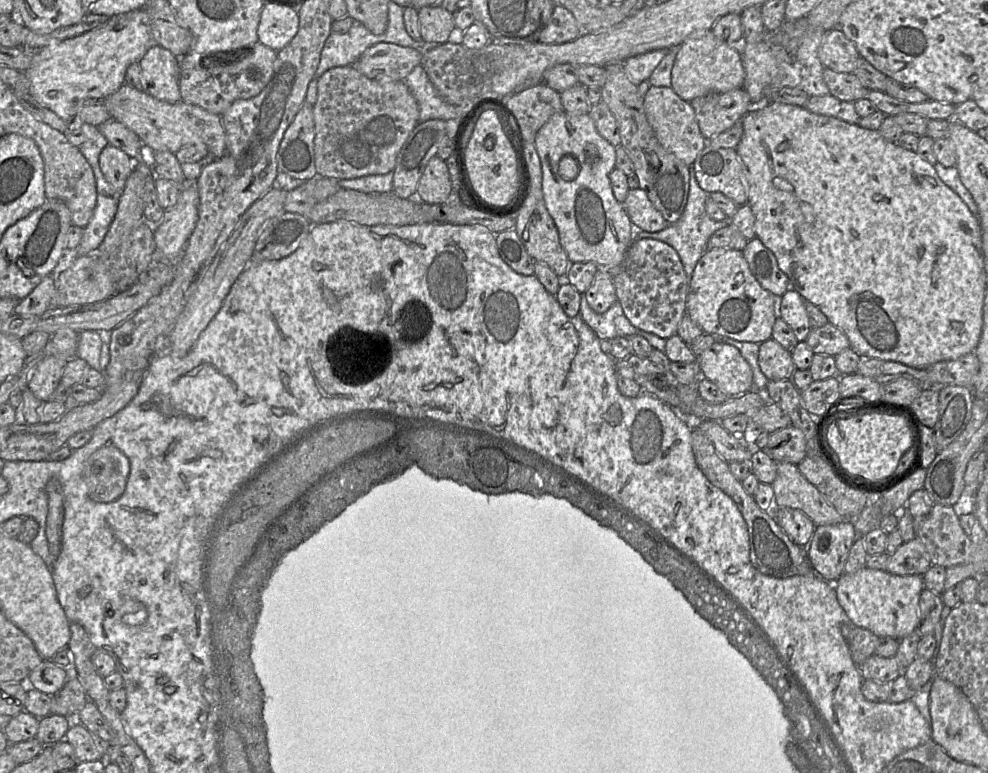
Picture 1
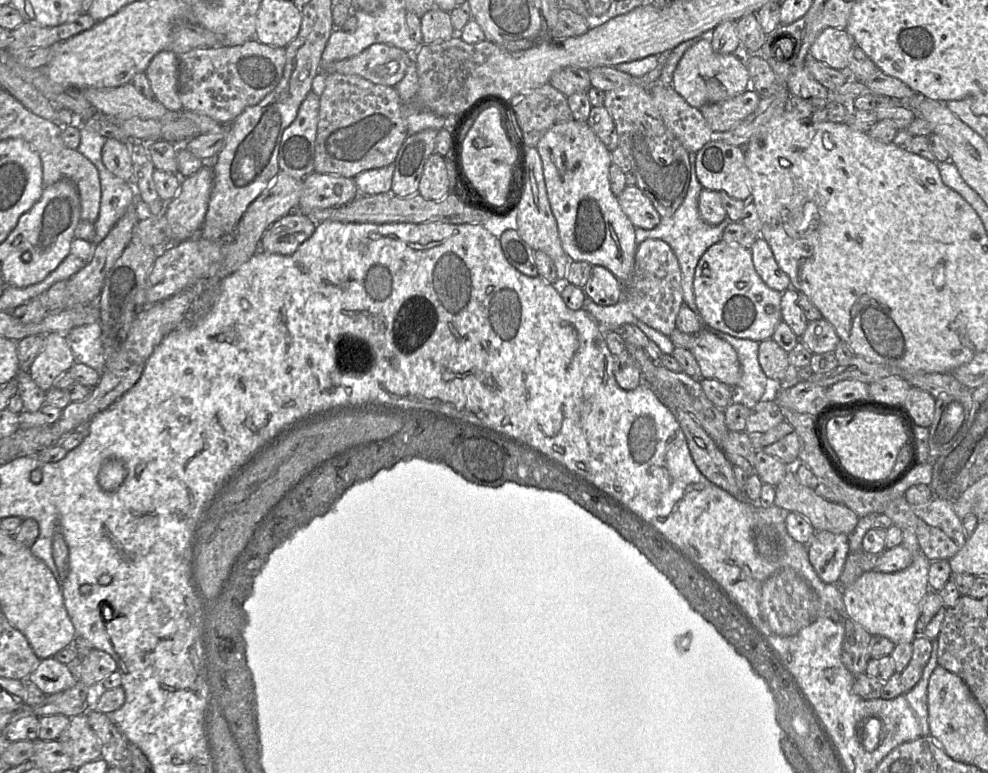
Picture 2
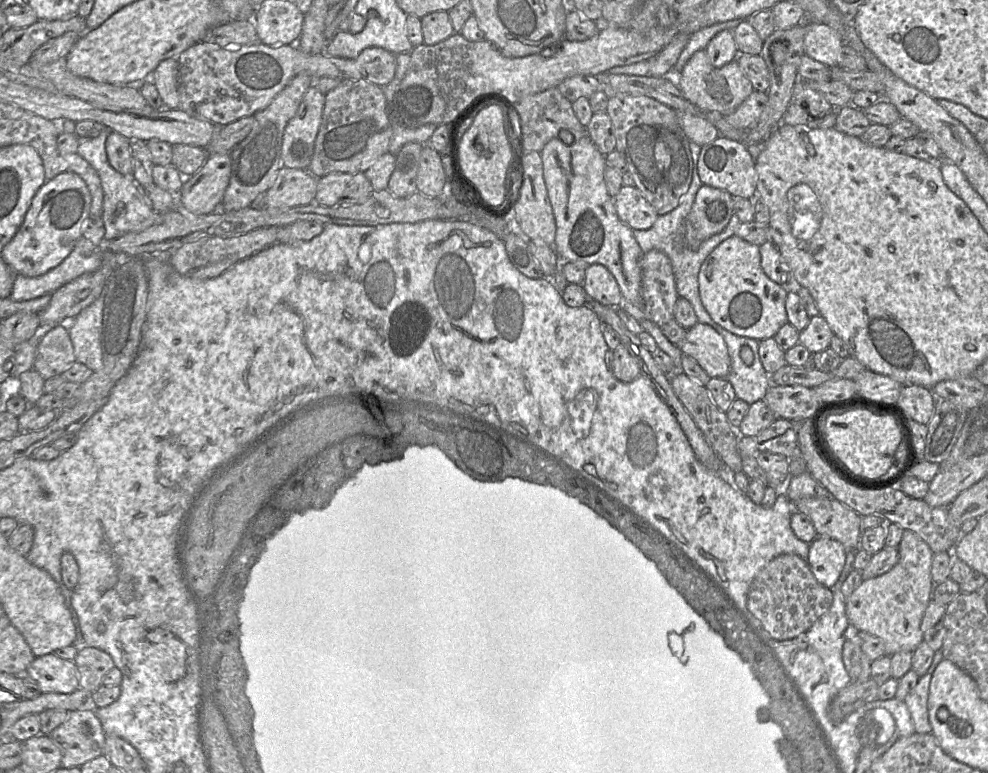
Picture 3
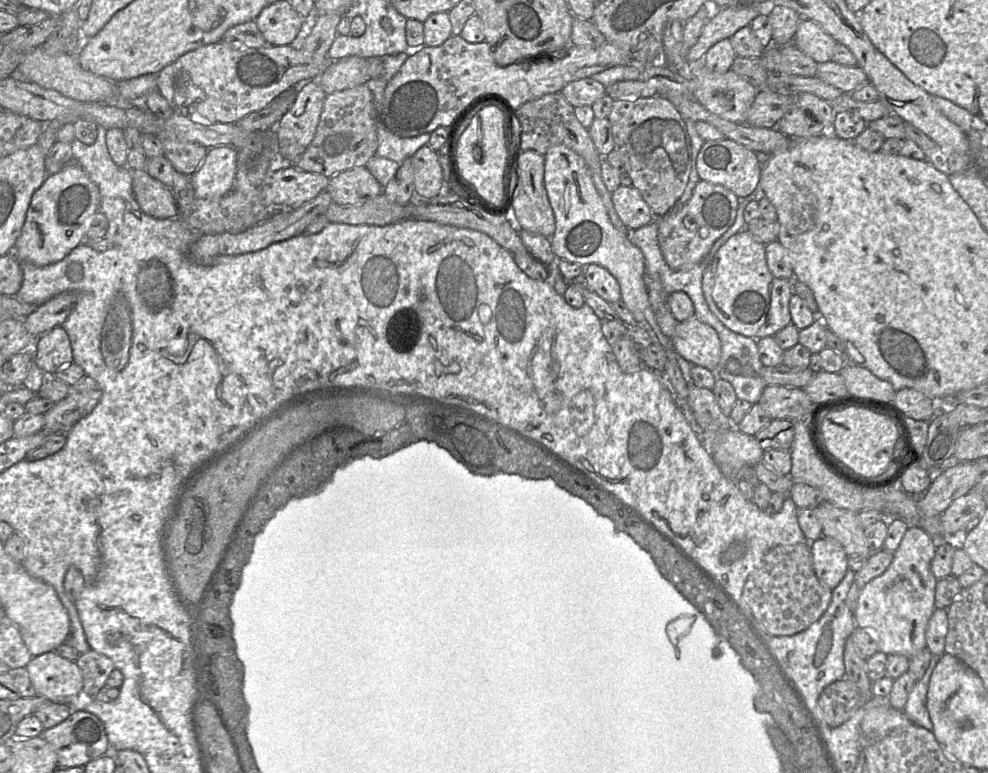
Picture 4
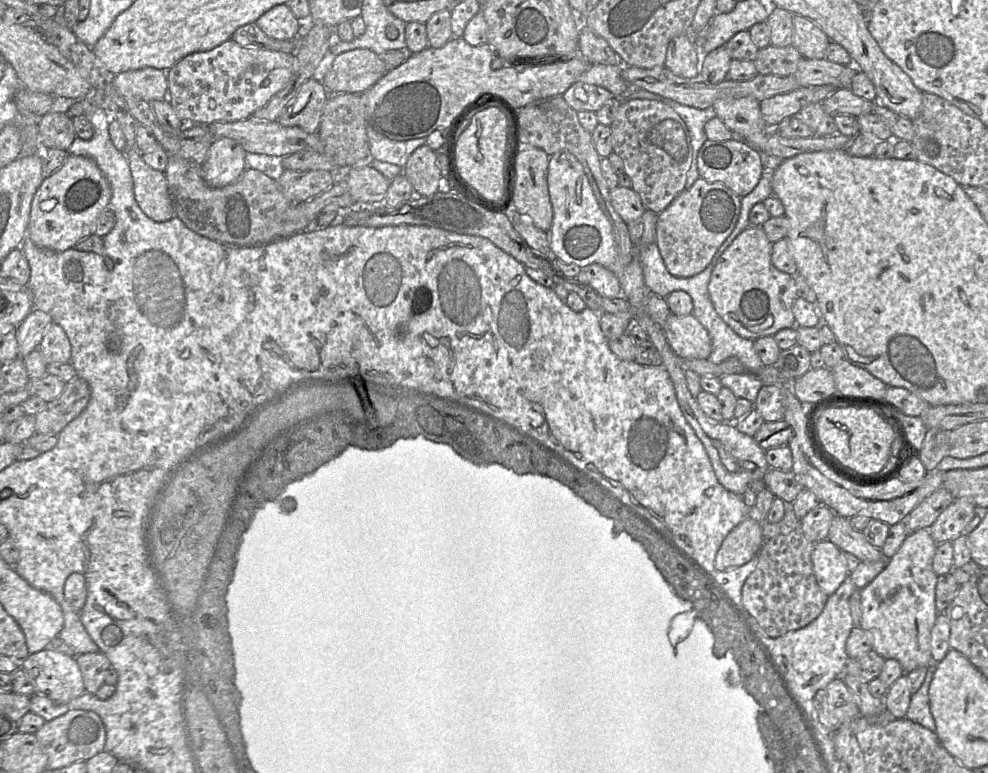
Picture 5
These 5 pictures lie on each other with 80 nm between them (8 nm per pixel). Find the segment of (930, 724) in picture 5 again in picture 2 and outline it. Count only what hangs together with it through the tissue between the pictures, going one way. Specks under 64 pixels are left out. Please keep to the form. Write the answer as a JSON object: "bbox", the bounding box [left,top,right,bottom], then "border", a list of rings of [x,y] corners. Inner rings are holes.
{"bbox":[904,639,938,736],"border":[[[938,639],[932,640],[931,656],[924,667],[921,679],[914,688],[904,694],[921,726],[922,736],[930,735],[928,717],[928,684],[934,669],[938,665],[938,646]]]}

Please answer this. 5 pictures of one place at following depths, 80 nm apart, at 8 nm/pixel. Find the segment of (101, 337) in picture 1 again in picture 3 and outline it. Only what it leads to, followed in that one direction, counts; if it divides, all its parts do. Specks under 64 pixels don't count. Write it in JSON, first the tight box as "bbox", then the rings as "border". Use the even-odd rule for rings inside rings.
{"bbox":[60,295,103,372],"border":[[[99,295],[90,305],[82,309],[73,320],[65,319],[60,324],[67,329],[76,362],[93,372],[102,367],[100,329],[102,323],[103,298]]]}

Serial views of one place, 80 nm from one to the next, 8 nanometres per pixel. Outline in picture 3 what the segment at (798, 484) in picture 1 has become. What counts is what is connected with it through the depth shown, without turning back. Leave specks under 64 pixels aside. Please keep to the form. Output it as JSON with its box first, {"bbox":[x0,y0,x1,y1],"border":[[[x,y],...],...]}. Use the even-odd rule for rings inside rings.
{"bbox":[794,497,863,550],"border":[[[833,497],[802,498],[794,503],[794,511],[809,516],[818,536],[833,538],[847,550],[860,549],[863,533],[862,516]]]}

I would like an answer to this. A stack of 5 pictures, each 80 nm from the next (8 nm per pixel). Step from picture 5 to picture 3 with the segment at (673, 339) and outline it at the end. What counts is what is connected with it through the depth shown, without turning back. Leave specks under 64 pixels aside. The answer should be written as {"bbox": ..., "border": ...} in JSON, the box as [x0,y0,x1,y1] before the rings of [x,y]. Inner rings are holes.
{"bbox":[680,322,730,379],"border":[[[697,322],[689,328],[680,350],[695,359],[711,378],[726,379],[730,373],[727,345],[710,325]]]}

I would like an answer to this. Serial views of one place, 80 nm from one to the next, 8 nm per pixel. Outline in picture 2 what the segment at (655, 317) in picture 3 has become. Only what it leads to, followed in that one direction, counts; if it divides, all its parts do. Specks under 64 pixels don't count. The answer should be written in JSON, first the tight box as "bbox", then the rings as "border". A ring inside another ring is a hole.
{"bbox":[623,239,684,336],"border":[[[645,239],[638,244],[632,275],[623,283],[623,299],[640,321],[666,336],[674,331],[676,317],[684,302],[679,262],[666,242],[660,239]]]}

